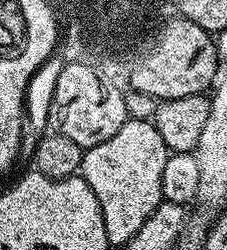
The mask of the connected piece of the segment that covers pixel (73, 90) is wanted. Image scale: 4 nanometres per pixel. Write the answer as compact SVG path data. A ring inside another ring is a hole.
M65 63L49 97L49 127L83 149L99 145L107 141L107 137L115 137L131 115L124 97L112 91L97 76L96 69L93 65Z

